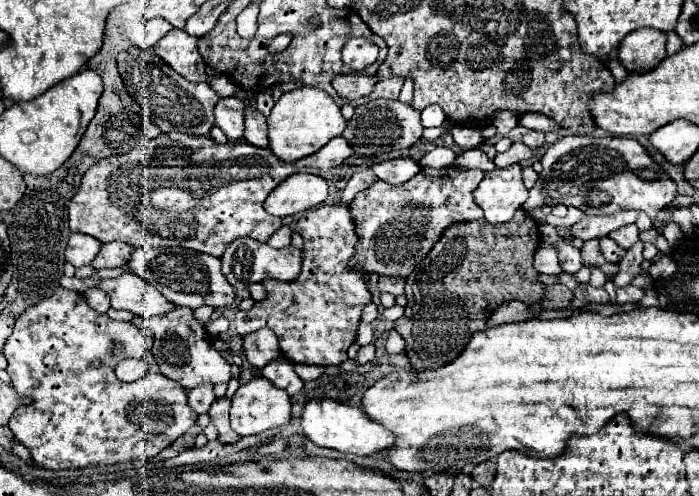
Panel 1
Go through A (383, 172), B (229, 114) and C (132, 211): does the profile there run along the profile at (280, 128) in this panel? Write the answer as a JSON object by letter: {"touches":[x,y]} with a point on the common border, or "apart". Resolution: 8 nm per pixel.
{"A":"apart","B":"apart","C":{"touches":[301,157]}}

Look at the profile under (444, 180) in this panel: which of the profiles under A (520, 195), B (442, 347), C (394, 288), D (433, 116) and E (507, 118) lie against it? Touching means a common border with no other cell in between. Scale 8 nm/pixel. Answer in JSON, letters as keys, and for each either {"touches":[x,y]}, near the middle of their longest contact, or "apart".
{"A":{"touches":[474,198]},"B":{"touches":[439,239]},"C":{"touches":[393,276]},"D":"apart","E":"apart"}

